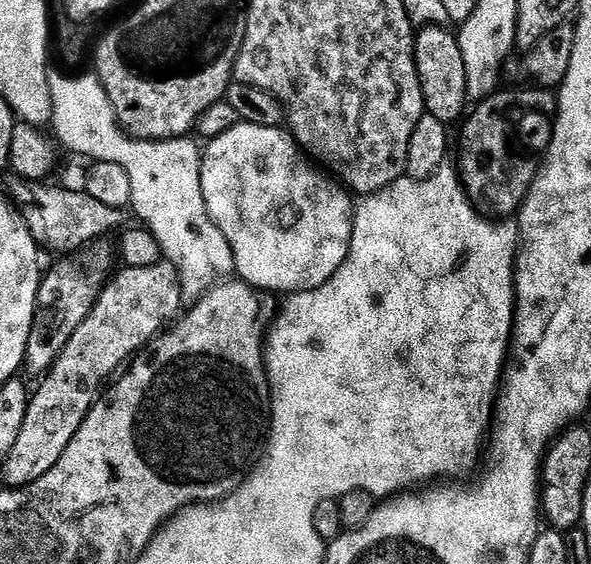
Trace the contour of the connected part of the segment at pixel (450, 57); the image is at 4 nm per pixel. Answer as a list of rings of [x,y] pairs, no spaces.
[[[430,24],[416,33],[416,66],[424,92],[426,113],[440,120],[444,126],[452,127],[456,120],[459,122],[465,116],[470,105],[466,63],[463,62],[457,34],[440,28],[437,24]]]

